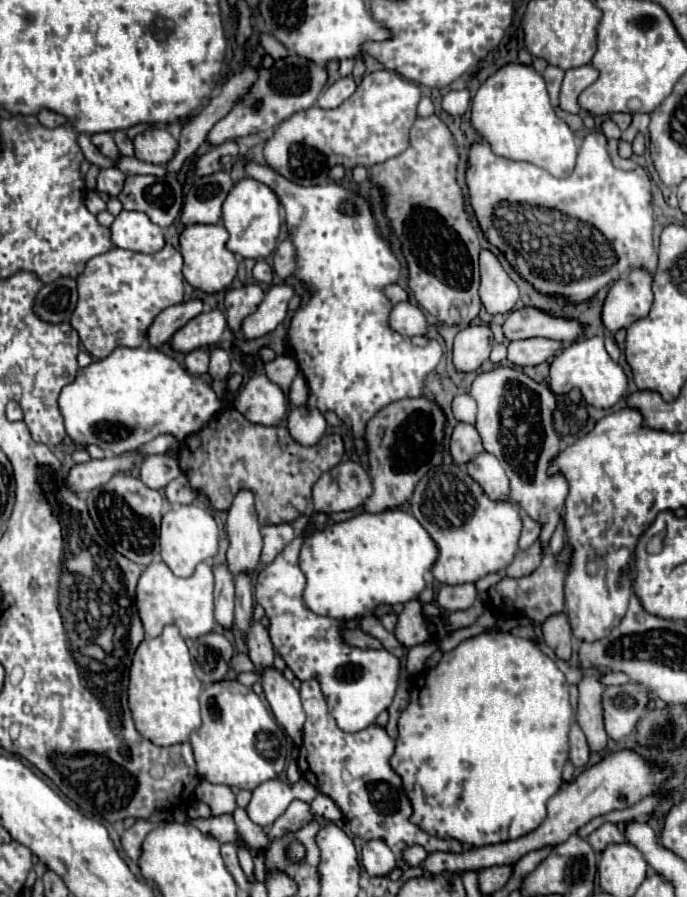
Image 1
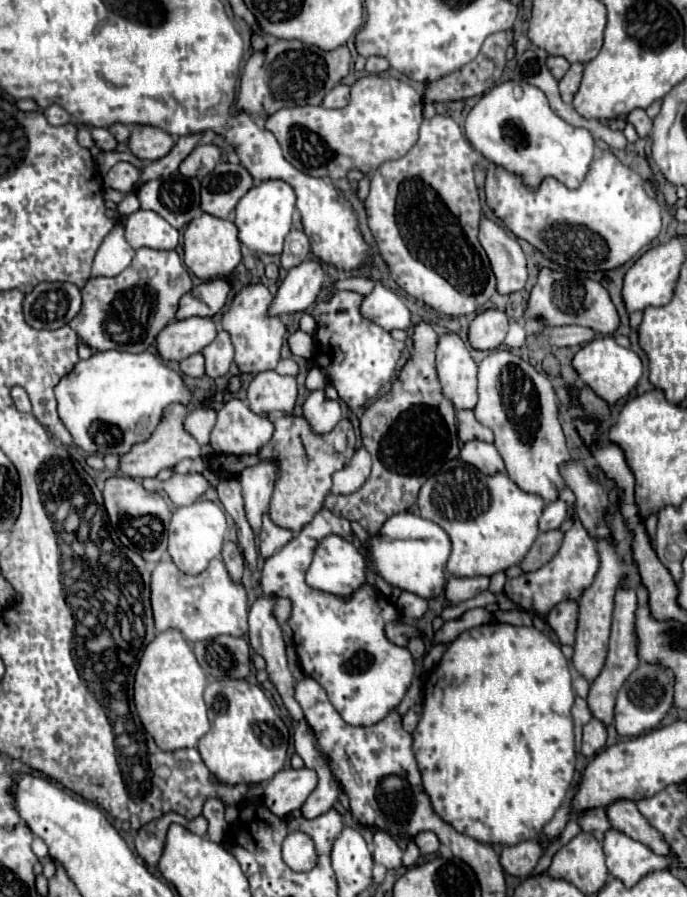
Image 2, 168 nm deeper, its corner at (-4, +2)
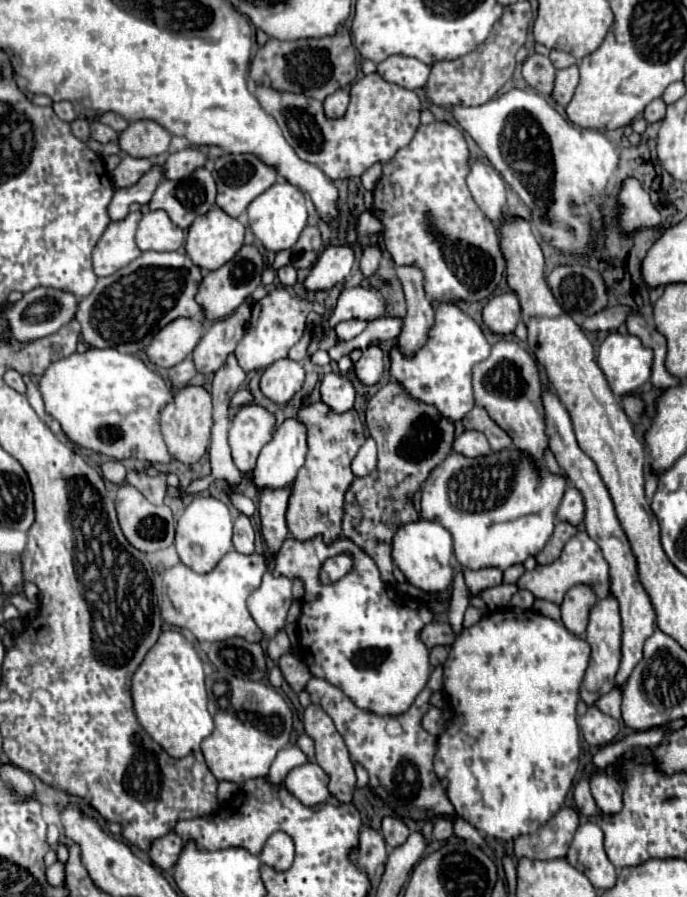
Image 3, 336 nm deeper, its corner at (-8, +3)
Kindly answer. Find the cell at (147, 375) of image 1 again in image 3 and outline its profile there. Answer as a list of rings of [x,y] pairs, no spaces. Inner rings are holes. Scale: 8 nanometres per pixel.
[[[89,348],[85,354],[71,354],[69,358],[53,362],[39,380],[39,392],[43,396],[47,412],[61,424],[67,438],[83,448],[105,454],[113,460],[139,458],[149,462],[169,464],[171,456],[165,448],[159,430],[159,414],[173,400],[171,388],[165,380],[151,370],[143,360],[133,354],[121,354],[113,348]]]

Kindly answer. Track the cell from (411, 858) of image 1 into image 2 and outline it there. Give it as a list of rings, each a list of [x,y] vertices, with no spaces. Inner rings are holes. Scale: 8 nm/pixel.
[[[423,831],[423,833],[419,833],[419,835],[415,837],[415,841],[417,841],[417,845],[419,845],[419,849],[421,849],[423,855],[435,853],[435,851],[439,849],[439,839],[437,839],[437,835],[431,833],[431,831]]]

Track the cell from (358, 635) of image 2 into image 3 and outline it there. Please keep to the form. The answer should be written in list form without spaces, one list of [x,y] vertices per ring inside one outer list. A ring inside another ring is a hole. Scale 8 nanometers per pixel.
[[[289,536],[275,554],[273,576],[287,576],[289,580],[303,582],[305,594],[301,600],[299,618],[299,656],[309,666],[313,676],[343,688],[343,692],[347,692],[347,696],[351,696],[359,708],[367,708],[367,712],[379,712],[379,716],[399,716],[413,704],[415,696],[423,690],[429,678],[429,650],[419,640],[419,630],[435,620],[435,614],[427,606],[411,598],[403,598],[391,590],[381,580],[375,560],[371,560],[371,556],[367,556],[355,542],[347,538],[337,538],[329,546],[323,542],[323,536],[315,536],[307,542],[299,542]],[[339,552],[353,556],[353,572],[345,574],[333,584],[321,586],[317,582],[321,564]]]

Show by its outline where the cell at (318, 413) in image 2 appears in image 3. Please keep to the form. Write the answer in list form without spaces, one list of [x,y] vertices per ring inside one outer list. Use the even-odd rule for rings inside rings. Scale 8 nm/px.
[[[331,372],[321,382],[321,402],[327,404],[335,414],[343,414],[353,408],[355,388],[347,376]]]

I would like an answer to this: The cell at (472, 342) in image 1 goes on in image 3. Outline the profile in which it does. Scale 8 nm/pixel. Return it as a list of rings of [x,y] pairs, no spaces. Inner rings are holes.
[[[513,292],[493,296],[483,308],[483,324],[495,334],[511,334],[519,320],[519,300]]]

